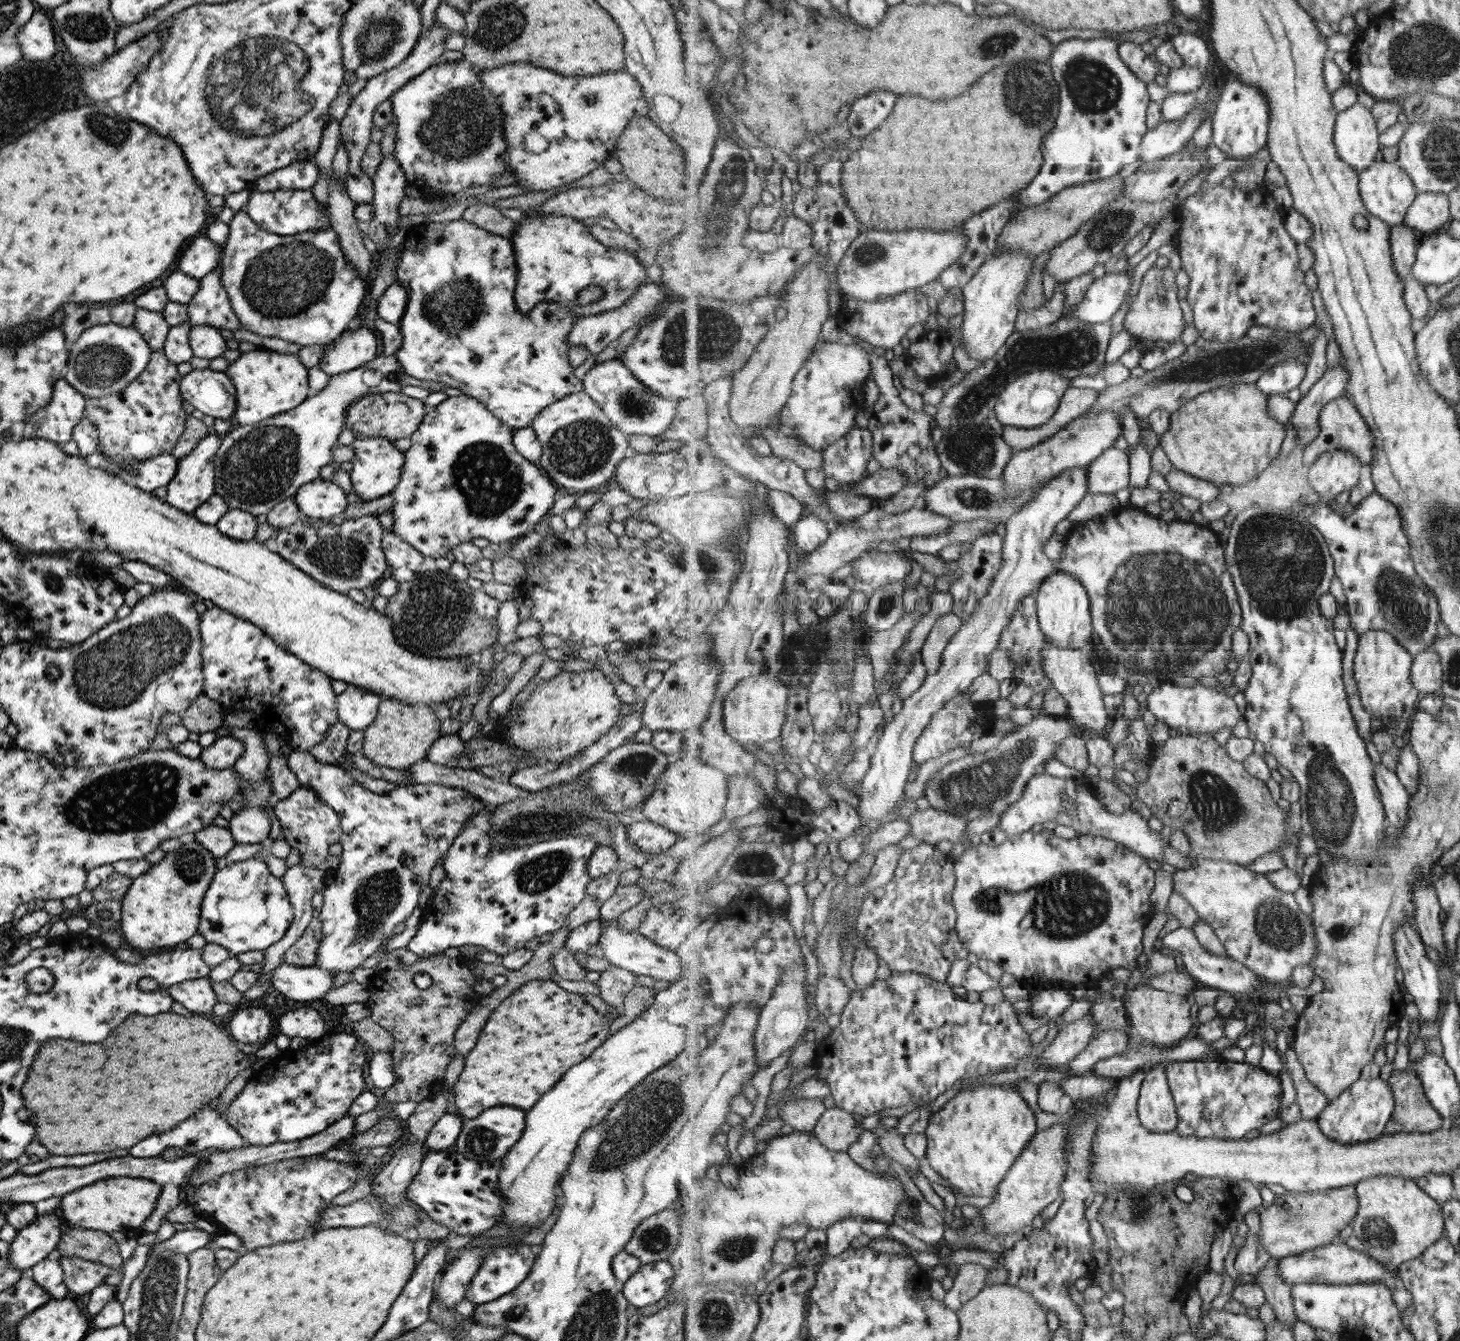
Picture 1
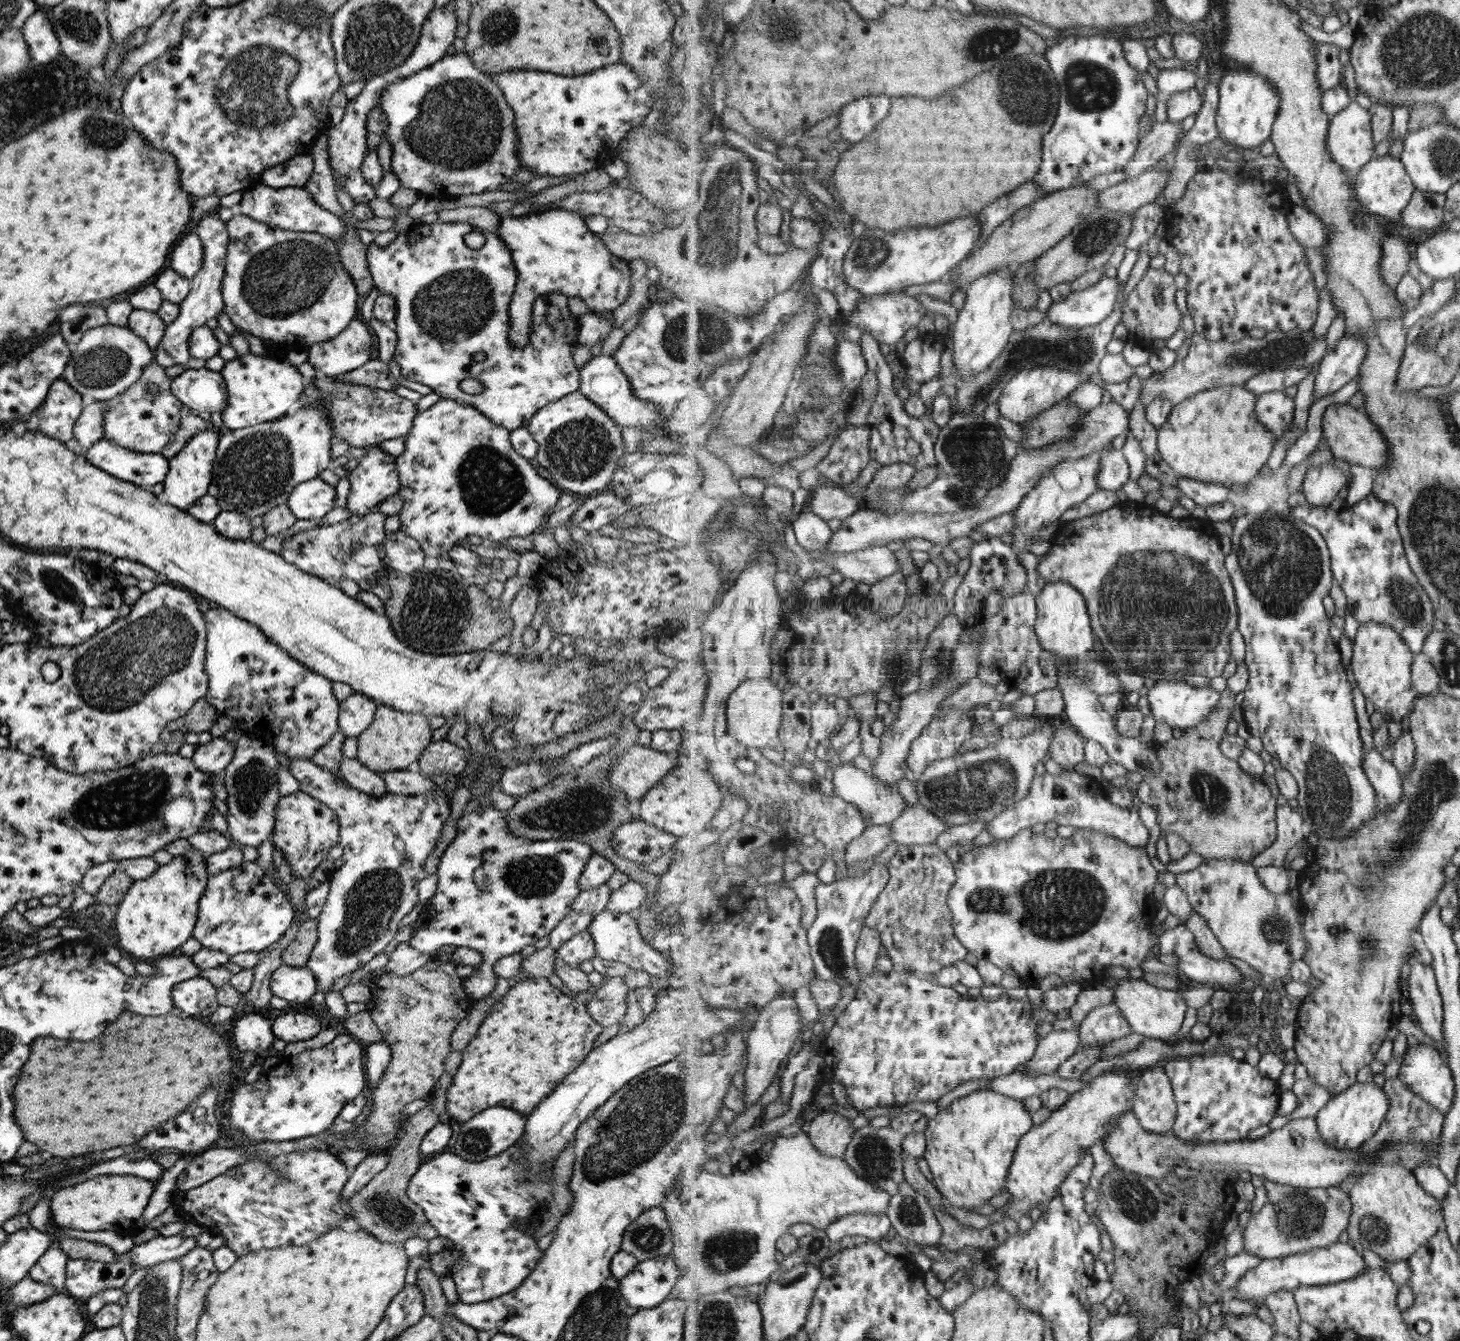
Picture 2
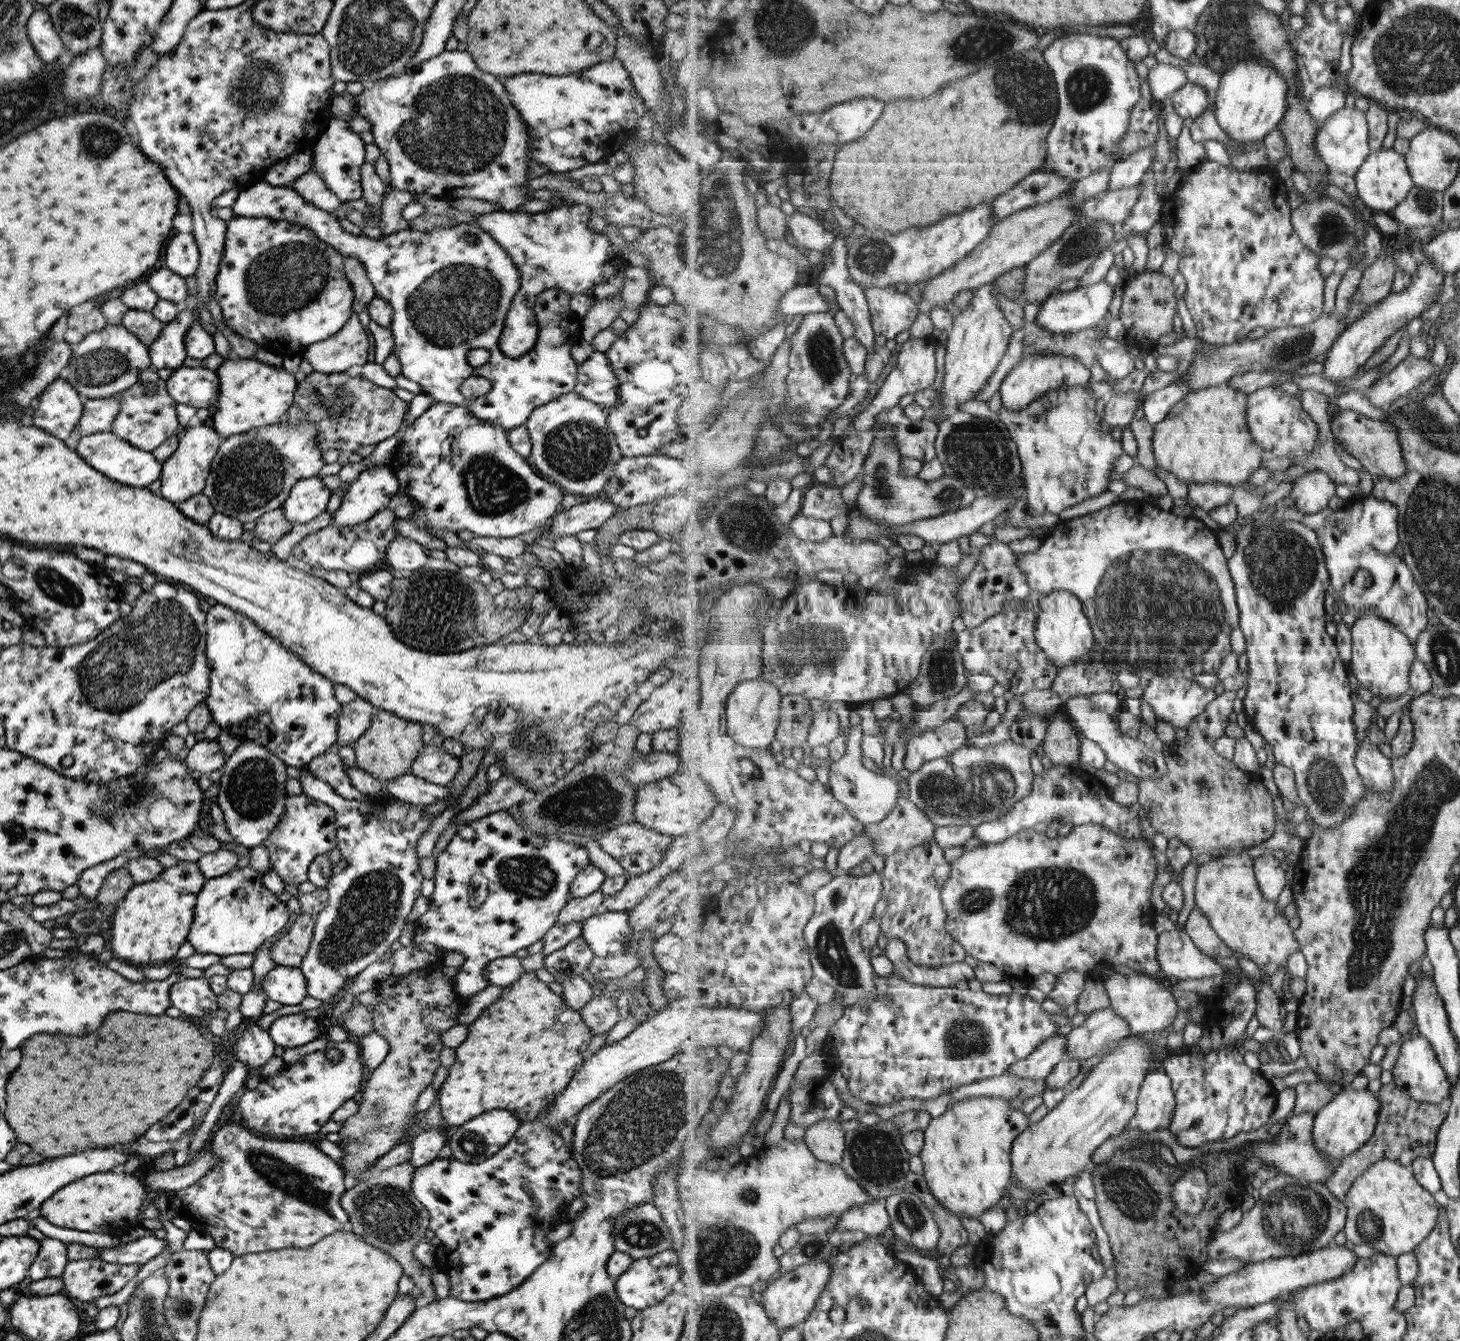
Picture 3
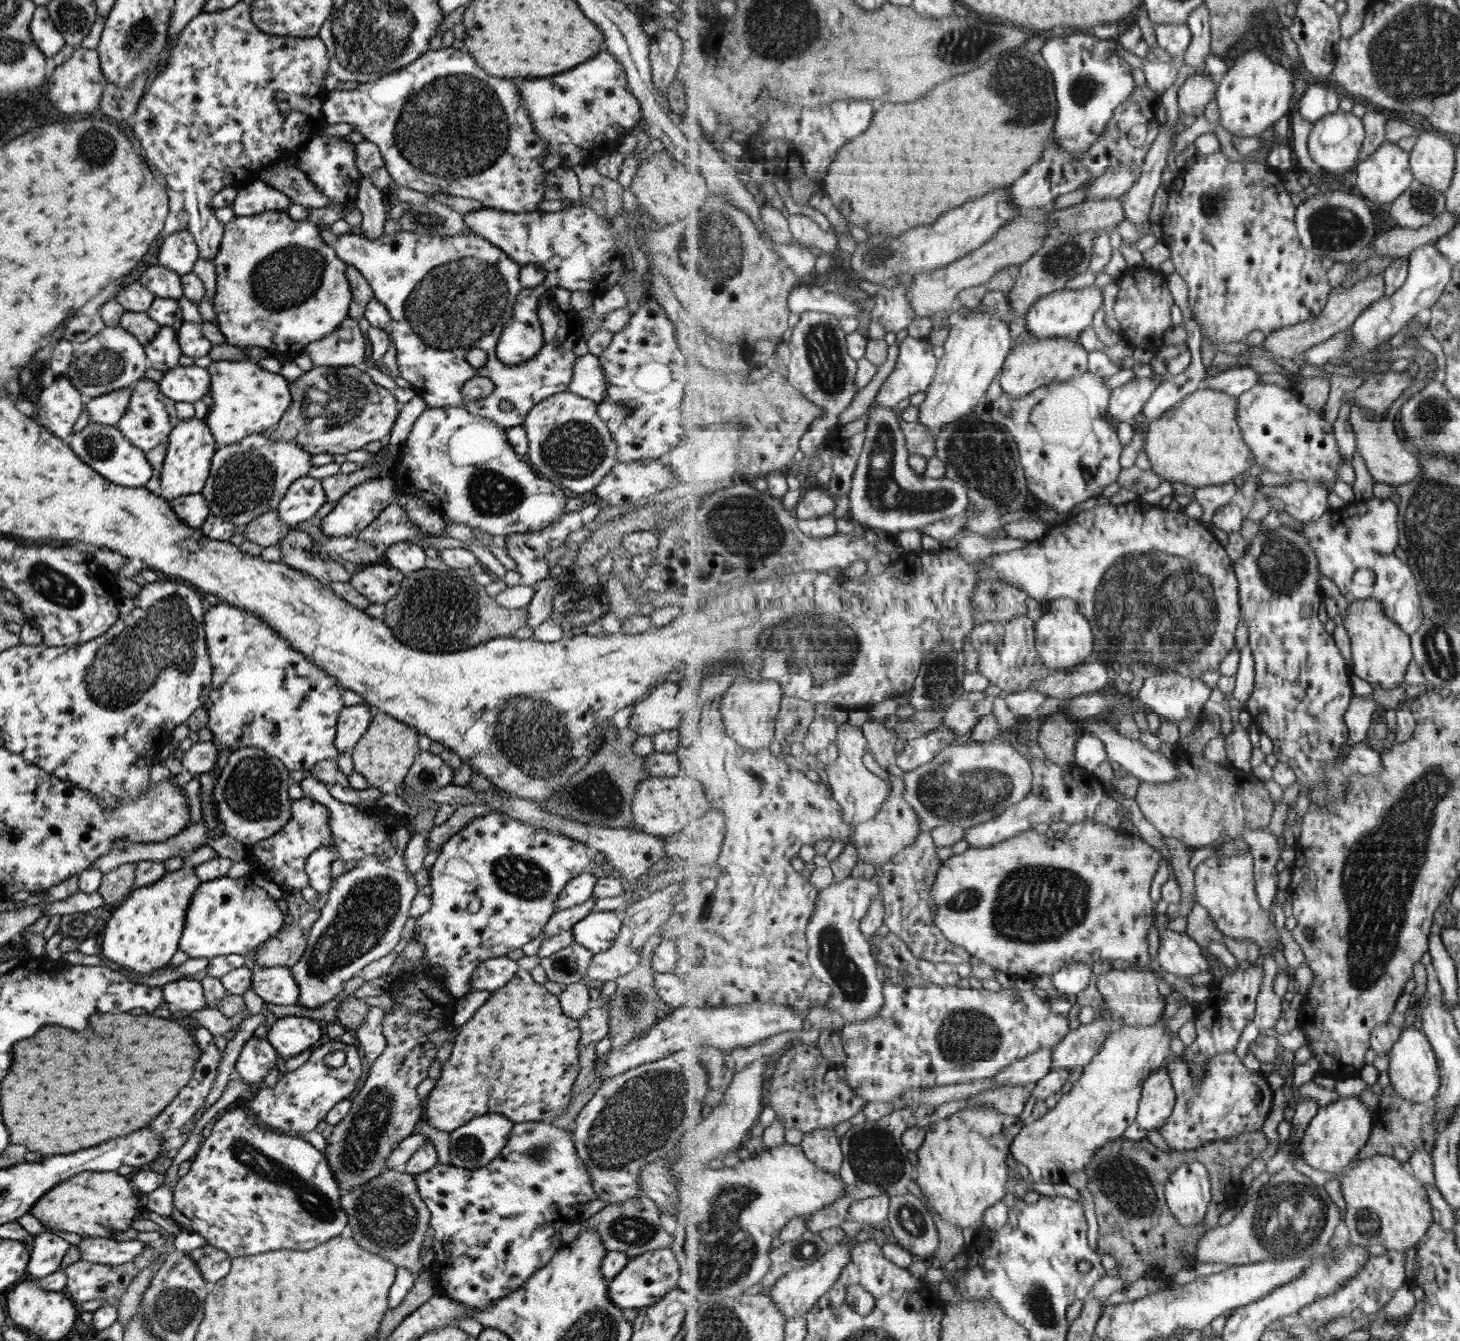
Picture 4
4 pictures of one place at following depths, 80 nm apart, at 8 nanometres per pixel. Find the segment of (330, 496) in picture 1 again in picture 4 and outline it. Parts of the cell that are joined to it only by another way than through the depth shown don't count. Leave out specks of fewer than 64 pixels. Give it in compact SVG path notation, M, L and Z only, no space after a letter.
M307 476L289 484L285 496L278 501L276 512L279 521L289 526L311 520L326 502L320 480Z

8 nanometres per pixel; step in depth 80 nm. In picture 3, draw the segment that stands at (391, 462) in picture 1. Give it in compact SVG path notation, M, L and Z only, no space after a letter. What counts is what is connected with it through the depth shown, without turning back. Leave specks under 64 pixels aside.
M378 464L378 466L367 467L360 472L357 479L353 480L345 490L339 508L333 512L331 526L337 527L337 529L355 527L355 525L371 519L371 516L374 516L377 512L385 509L385 506L389 503L391 497L396 493L399 493L398 483L397 480L395 480L392 466Z

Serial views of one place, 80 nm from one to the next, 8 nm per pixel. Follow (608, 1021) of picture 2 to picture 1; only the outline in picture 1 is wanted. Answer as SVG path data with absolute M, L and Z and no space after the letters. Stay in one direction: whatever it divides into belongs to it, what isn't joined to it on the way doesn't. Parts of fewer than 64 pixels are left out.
M611 964L607 971L600 973L596 984L599 997L606 1005L613 1007L617 1015L623 1012L623 997L637 985L635 977L636 975L632 972L613 967Z

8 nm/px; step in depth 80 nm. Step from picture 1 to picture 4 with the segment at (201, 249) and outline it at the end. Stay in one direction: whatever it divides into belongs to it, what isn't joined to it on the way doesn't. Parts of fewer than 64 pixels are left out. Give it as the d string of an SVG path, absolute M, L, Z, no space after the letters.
M187 229L165 237L157 252L157 264L180 275L191 271L197 258L199 256L196 244Z

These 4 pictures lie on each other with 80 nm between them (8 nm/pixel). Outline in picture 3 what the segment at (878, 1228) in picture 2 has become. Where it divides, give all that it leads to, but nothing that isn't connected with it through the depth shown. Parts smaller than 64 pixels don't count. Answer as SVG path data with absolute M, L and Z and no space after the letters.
M875 1199L875 1202L869 1202L865 1206L855 1206L841 1216L838 1226L833 1230L860 1230L868 1238L878 1238L887 1226L890 1226L890 1214L887 1211L885 1200Z

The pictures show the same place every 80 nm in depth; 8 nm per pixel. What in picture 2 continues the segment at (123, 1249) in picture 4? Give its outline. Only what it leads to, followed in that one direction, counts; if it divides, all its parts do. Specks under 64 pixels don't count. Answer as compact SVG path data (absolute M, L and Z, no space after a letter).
M165 1234L164 1237L158 1235L134 1245L122 1255L117 1255L117 1260L132 1263L137 1268L149 1267L161 1261L178 1259L195 1246L193 1237L179 1237L178 1234Z

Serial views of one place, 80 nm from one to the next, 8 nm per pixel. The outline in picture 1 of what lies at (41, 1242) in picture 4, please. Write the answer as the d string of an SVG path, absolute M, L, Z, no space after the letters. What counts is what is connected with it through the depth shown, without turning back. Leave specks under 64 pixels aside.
M56 1253L40 1260L36 1265L33 1265L28 1275L44 1290L50 1294L50 1299L61 1300L67 1296L72 1296L63 1282L62 1268L57 1260Z

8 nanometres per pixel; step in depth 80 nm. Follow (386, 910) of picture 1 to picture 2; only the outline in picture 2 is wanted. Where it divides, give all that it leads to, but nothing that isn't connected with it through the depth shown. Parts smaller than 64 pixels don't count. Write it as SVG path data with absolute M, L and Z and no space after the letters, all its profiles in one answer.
M292 758L289 762L289 772L298 780L299 791L325 804L336 814L338 822L338 843L342 848L339 859L342 863L338 869L331 871L331 876L326 880L328 893L315 919L317 942L305 964L316 978L317 992L327 993L337 978L368 963L397 935L399 921L418 902L417 880L428 875L422 869L423 861L435 848L441 826L449 814L450 801L444 797L441 787L424 792L421 796L386 792L383 796L375 797L348 786L332 772L310 762L309 758Z

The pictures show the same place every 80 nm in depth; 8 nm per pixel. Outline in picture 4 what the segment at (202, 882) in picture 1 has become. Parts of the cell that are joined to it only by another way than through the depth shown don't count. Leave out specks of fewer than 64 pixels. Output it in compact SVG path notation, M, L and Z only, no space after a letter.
M182 865L178 870L166 872L153 884L143 887L134 887L131 892L123 898L122 903L116 907L111 914L103 933L101 942L98 943L103 958L109 961L113 969L136 975L145 975L158 970L163 970L169 964L169 960L177 952L179 938L185 924L186 908L195 888L200 880L194 874L193 866Z

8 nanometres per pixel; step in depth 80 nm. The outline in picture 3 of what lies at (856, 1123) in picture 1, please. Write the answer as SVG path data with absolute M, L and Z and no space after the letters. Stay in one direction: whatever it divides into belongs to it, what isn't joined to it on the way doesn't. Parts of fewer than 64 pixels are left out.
M822 1120L814 1124L805 1130L803 1139L819 1160L832 1162L833 1164L842 1164L847 1143L846 1132L841 1129L841 1124L838 1120Z

